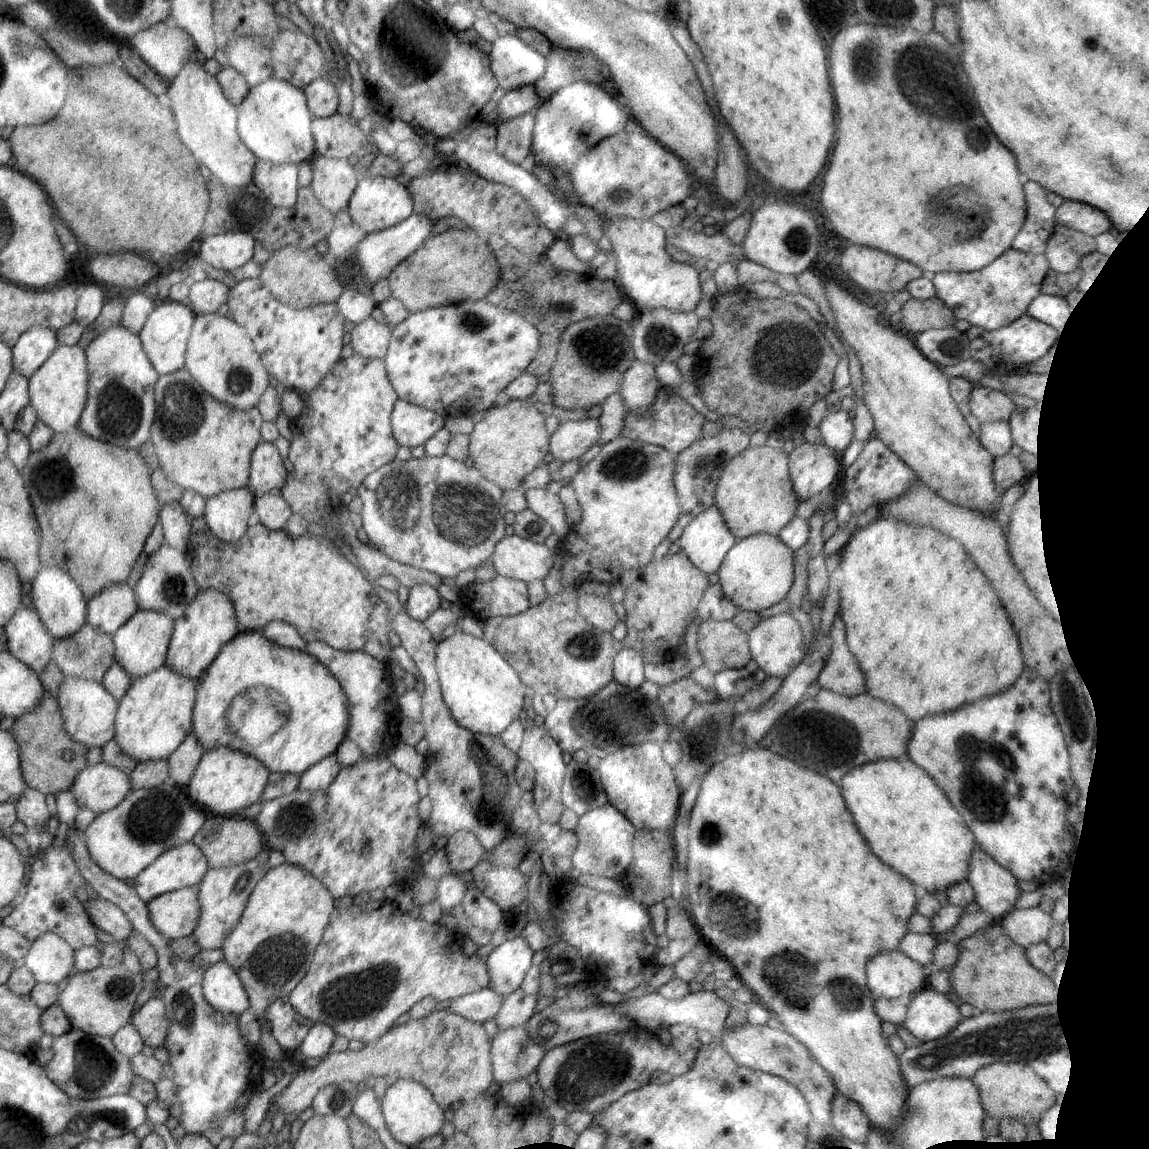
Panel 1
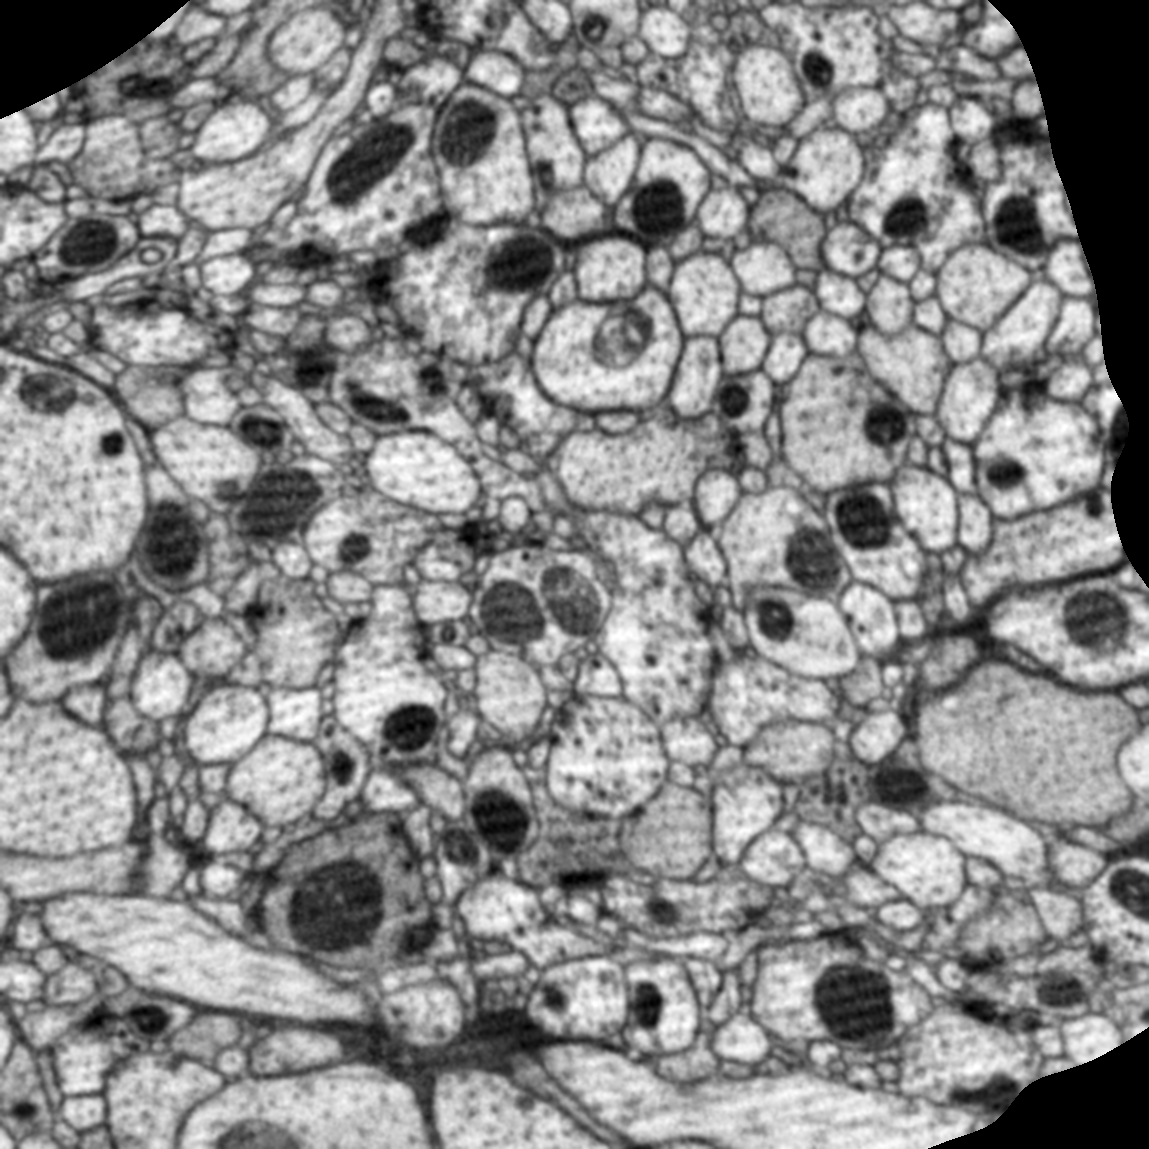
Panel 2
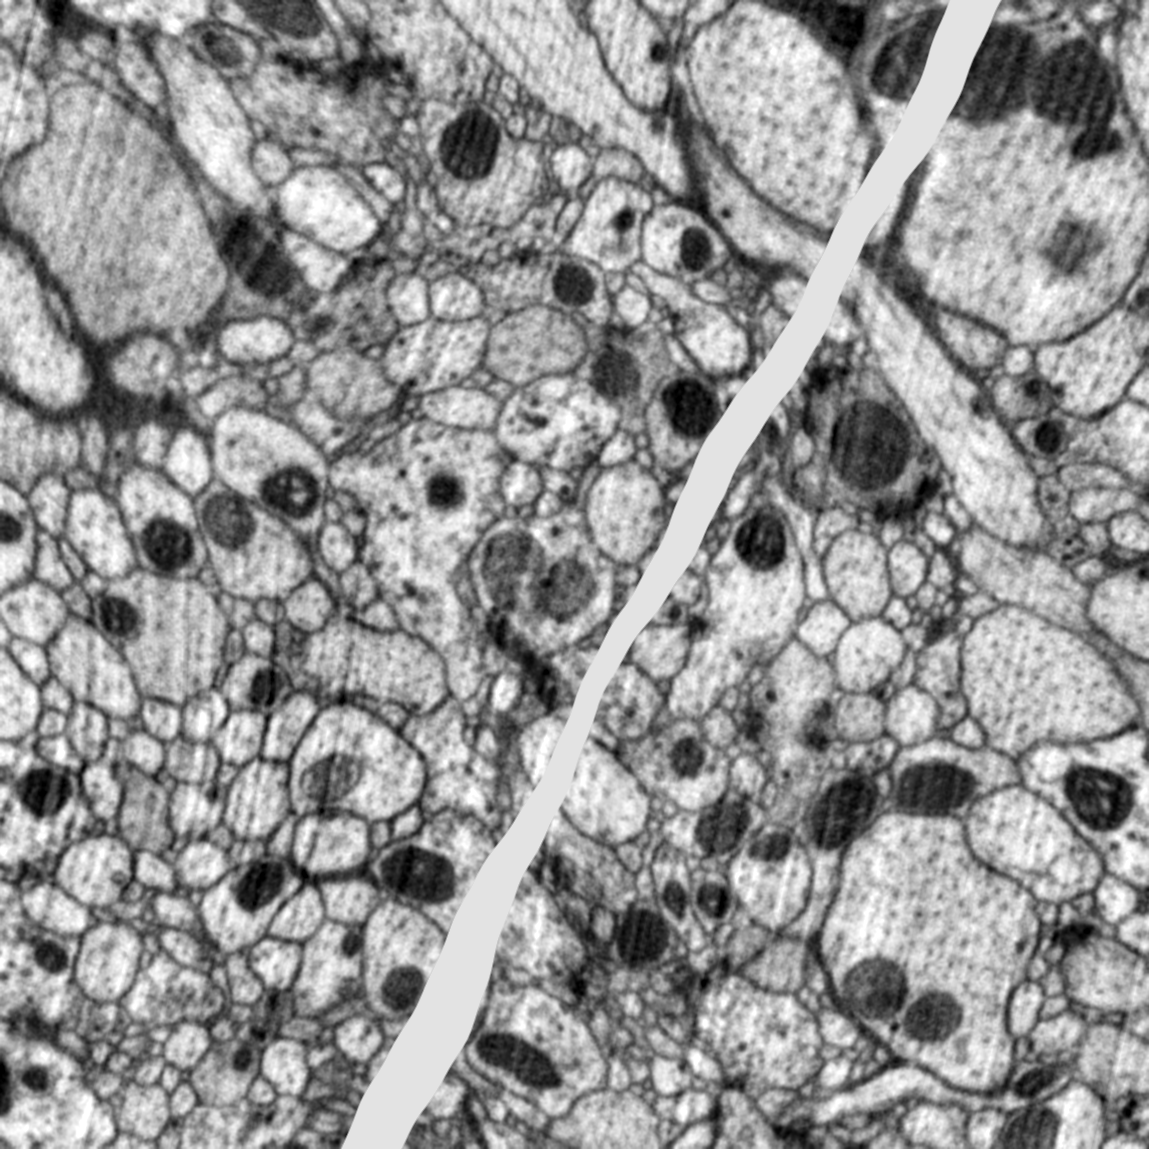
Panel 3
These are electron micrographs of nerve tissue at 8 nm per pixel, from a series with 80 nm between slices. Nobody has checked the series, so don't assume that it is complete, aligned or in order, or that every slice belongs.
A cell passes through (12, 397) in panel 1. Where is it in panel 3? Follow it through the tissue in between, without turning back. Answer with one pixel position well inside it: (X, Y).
(50, 569)

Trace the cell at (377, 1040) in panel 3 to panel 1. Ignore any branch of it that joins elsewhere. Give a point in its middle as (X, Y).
(220, 987)

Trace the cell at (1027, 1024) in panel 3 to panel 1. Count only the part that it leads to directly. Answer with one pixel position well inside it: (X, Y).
(895, 974)

